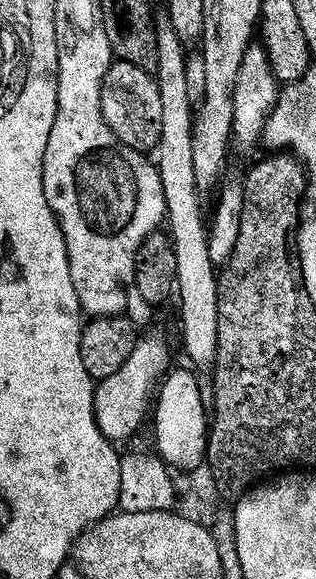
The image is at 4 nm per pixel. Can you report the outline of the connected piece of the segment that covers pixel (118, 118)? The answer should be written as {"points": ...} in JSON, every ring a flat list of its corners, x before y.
{"points":[[112,61,101,84,101,116,121,144,140,152,151,151,161,135,161,92,156,79,137,64]]}

